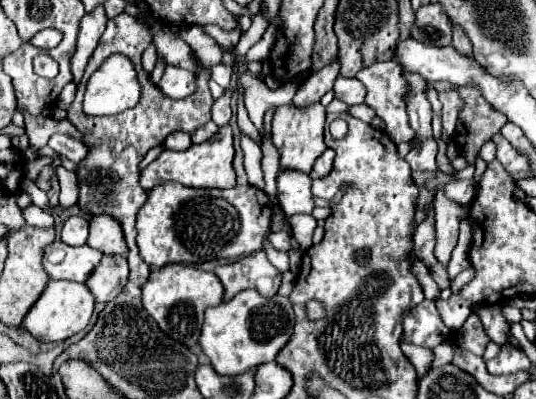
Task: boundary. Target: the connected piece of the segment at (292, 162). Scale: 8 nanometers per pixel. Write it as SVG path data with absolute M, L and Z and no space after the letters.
M315 102L305 108L295 108L291 104L279 106L273 118L273 144L281 156L281 170L301 170L309 174L313 168L313 162L327 150L323 142L323 126L325 126L325 108Z

